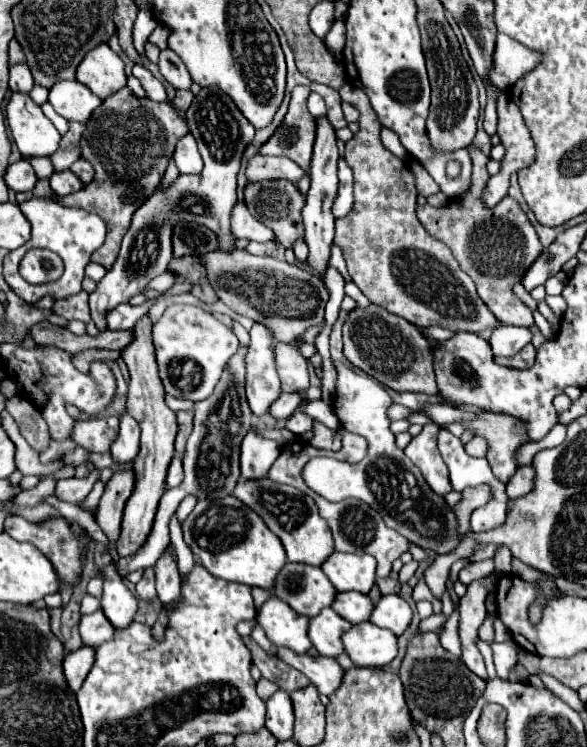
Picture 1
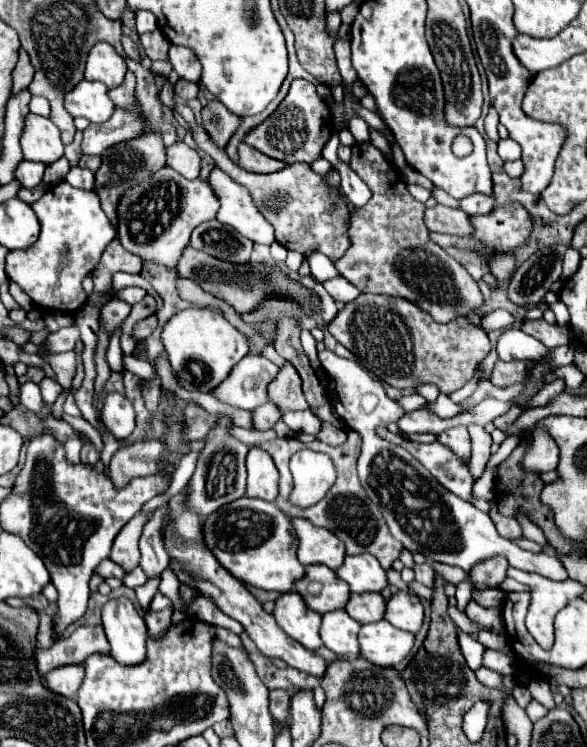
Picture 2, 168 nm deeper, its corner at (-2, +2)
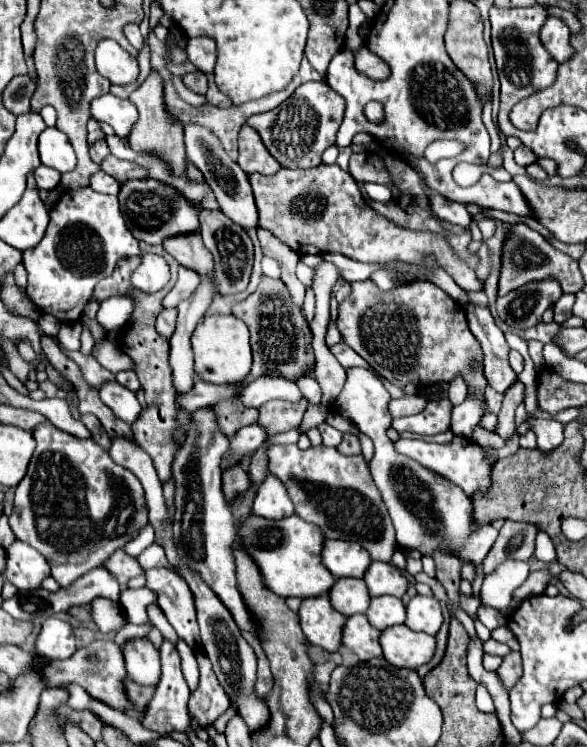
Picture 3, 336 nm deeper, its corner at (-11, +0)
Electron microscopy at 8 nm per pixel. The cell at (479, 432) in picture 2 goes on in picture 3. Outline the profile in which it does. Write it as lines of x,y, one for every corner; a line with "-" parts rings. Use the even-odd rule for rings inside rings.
417,280
407,286
397,286
389,292
381,292
373,286
373,282
353,282
351,296
339,304
337,328
347,342
361,358
369,362
369,366
391,384
405,388
407,384
425,388
433,382
451,382
455,376
463,376
467,388
475,396
483,396
487,388
487,380
483,376
483,352
477,338
471,334
465,310
457,302
453,302
441,288
431,282
-
475,362
481,362
481,374
475,370

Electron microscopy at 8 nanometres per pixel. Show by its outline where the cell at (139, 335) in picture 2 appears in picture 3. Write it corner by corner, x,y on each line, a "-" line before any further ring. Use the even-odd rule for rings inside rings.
163,310
157,316
157,330
161,336
169,338
175,330
175,320
177,320
177,310

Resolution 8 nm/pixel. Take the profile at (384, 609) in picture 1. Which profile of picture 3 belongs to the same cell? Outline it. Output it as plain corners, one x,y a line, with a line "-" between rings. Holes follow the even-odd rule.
413,596
407,604
407,618
405,626
409,626
415,632
425,632
435,636
441,628
443,614
437,598
425,598
425,596

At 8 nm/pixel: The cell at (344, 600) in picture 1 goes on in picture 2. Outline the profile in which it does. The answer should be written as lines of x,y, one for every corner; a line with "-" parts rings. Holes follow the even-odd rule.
364,592
364,594
350,594
346,604
346,612
360,624
380,622
386,612
386,602
378,592

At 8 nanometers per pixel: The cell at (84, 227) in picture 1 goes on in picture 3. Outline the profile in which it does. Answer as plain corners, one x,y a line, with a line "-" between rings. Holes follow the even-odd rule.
75,188
75,190
65,190
59,202
51,208
51,222
47,228
45,238
39,242
39,246
29,248
23,252
23,266
29,274
27,282
27,296
39,306
43,314
55,316
59,322
77,322
85,304
93,298
93,288
101,278
107,278
117,260
121,256
141,256
139,268
133,272
133,288
143,290
143,292
157,292
169,282
169,266
161,256
153,254
143,254
139,250
139,242
133,238
133,234
127,230
121,214
119,214
119,202
117,196
107,196
99,194
91,188

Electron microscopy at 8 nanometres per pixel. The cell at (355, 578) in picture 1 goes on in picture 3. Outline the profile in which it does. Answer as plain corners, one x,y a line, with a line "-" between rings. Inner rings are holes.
371,562
363,580
367,584
367,590
375,590
375,592
369,592
369,596
391,594
401,598
407,590
407,580
403,578
401,570
385,562

